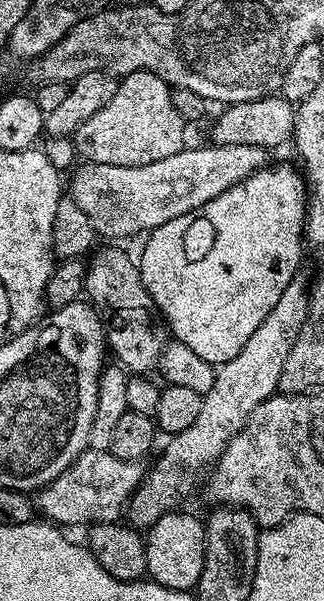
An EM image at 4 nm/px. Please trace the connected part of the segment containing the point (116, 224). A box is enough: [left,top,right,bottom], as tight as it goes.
[69,143,269,237]

